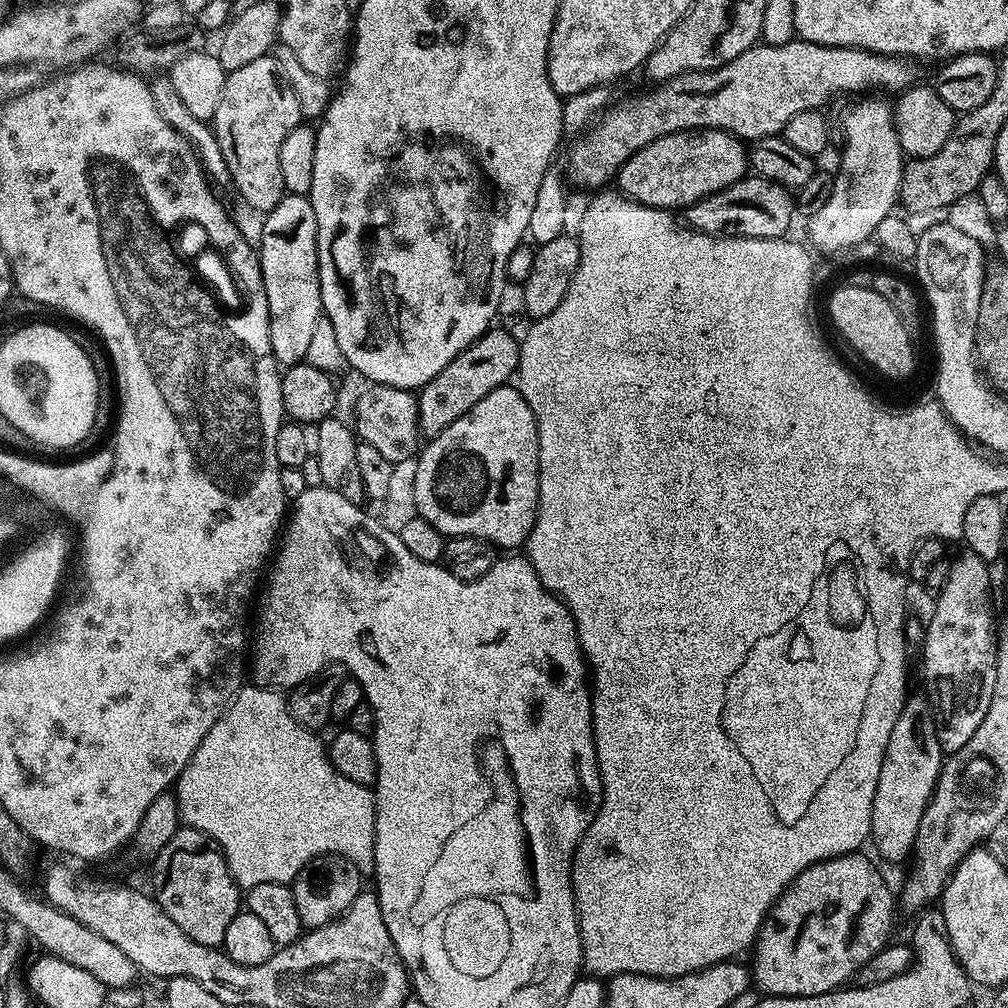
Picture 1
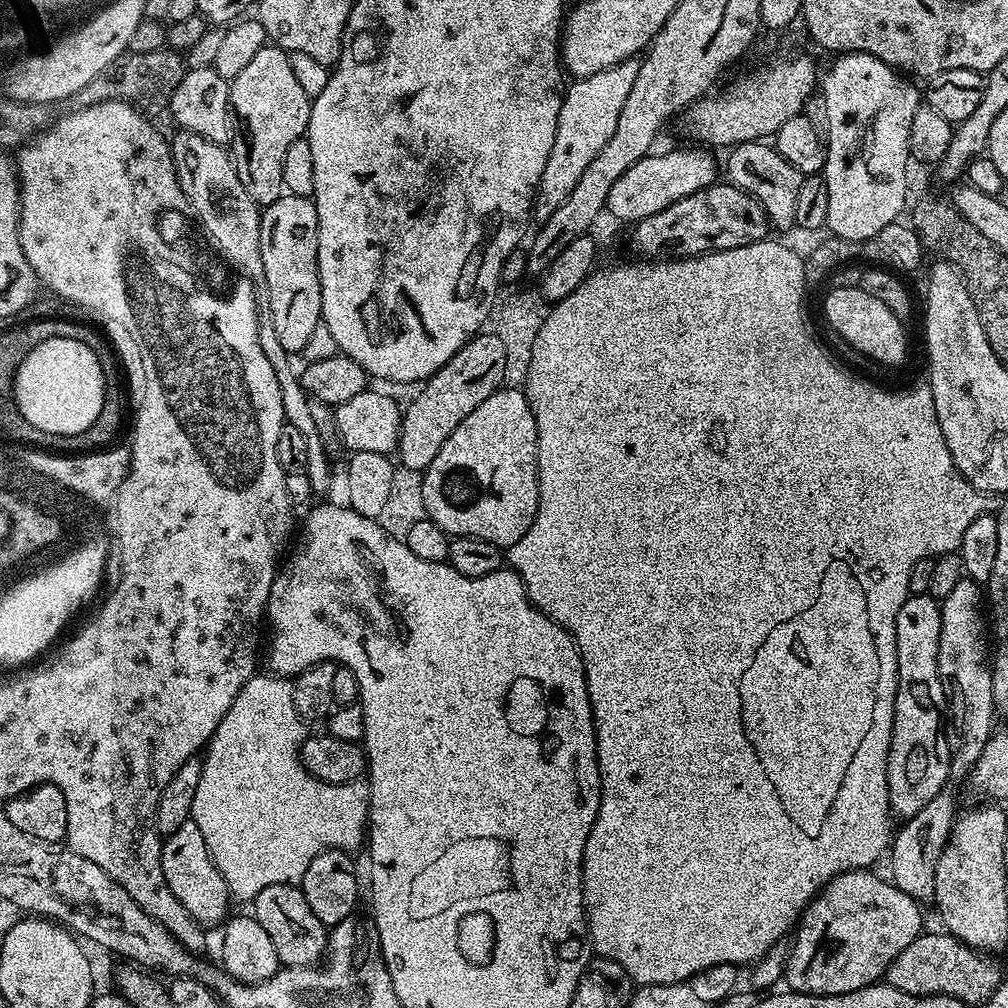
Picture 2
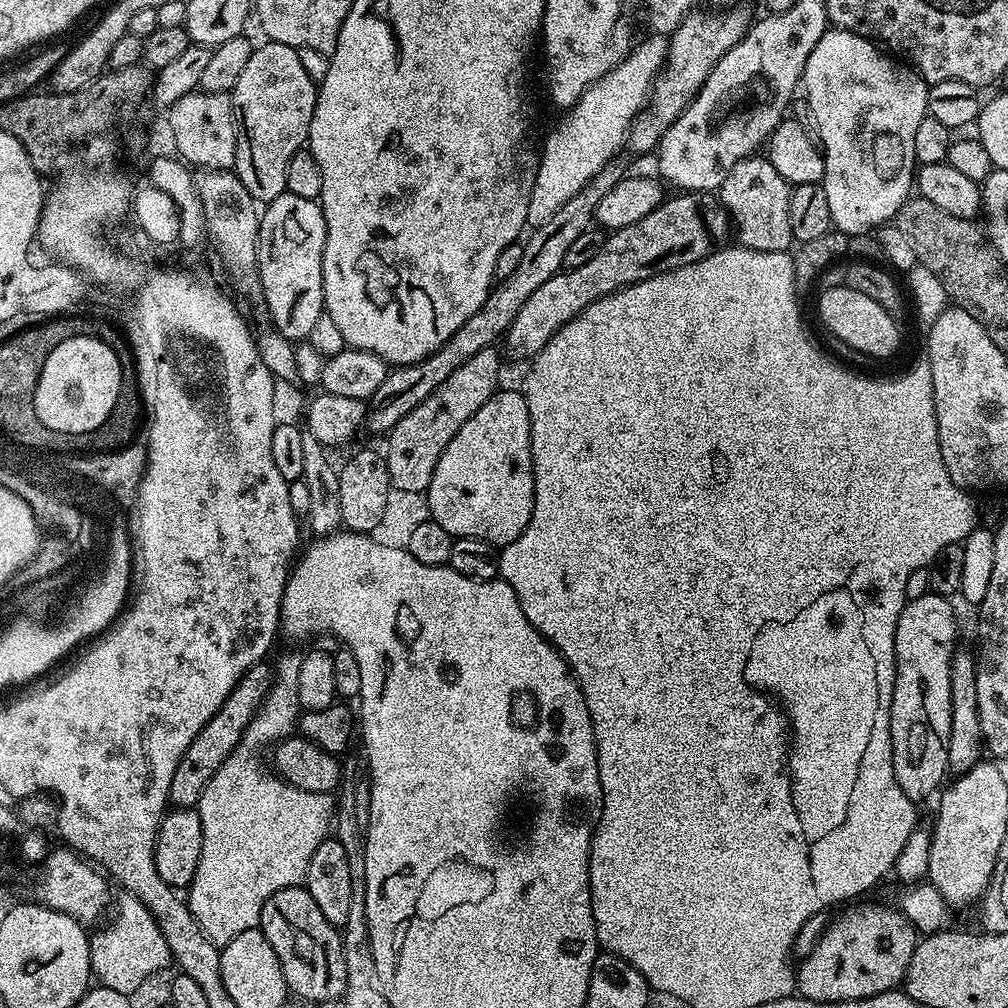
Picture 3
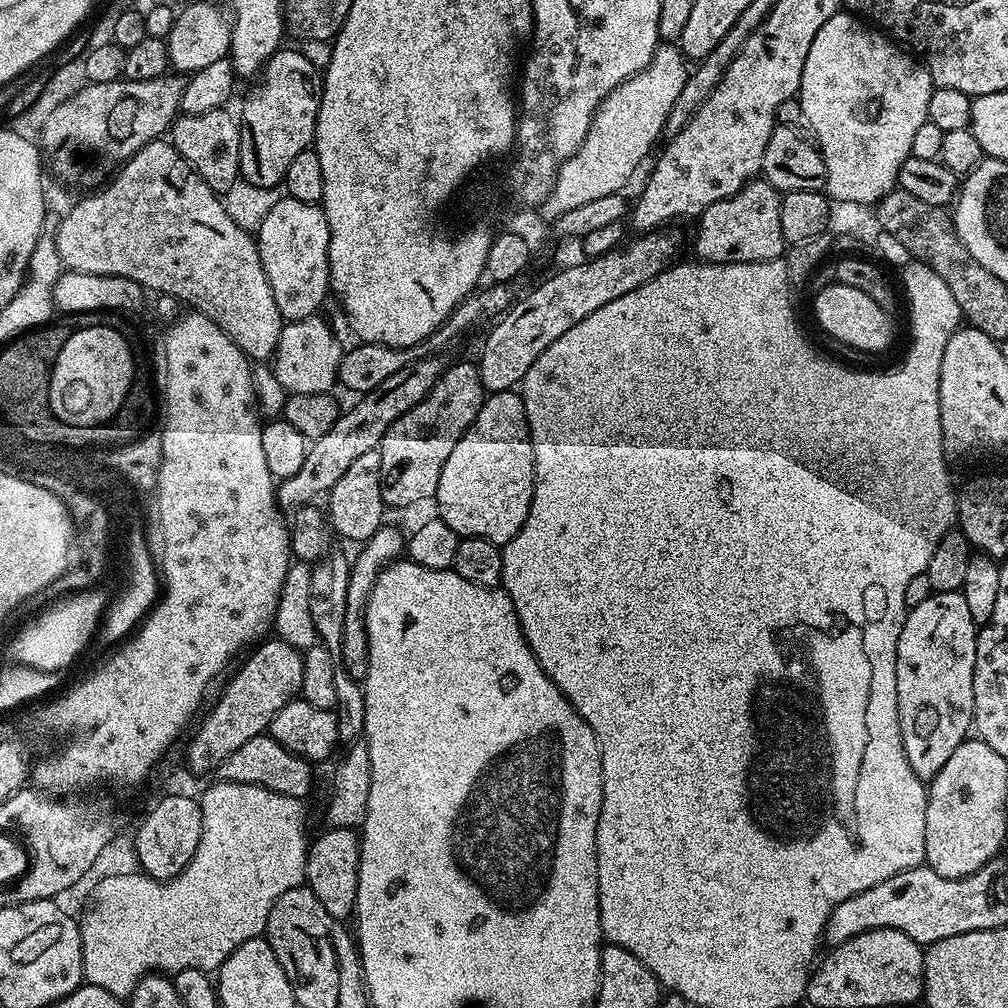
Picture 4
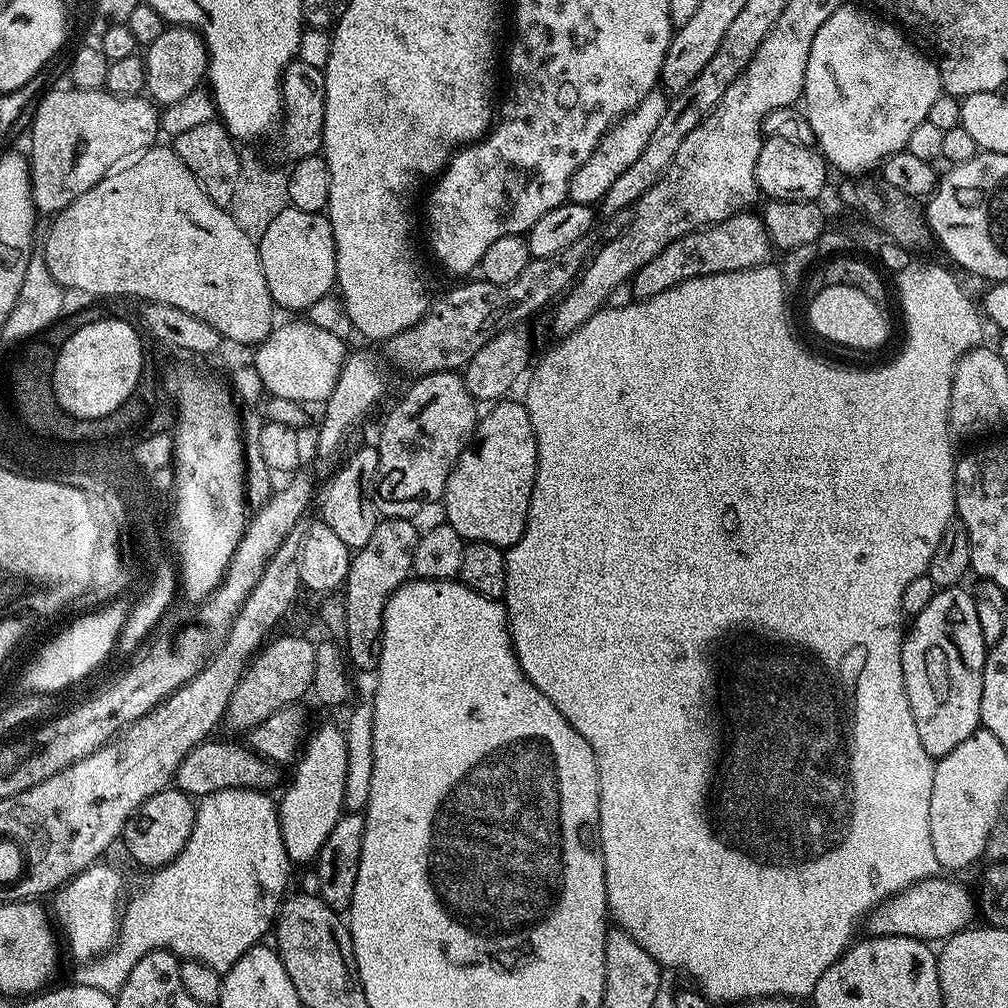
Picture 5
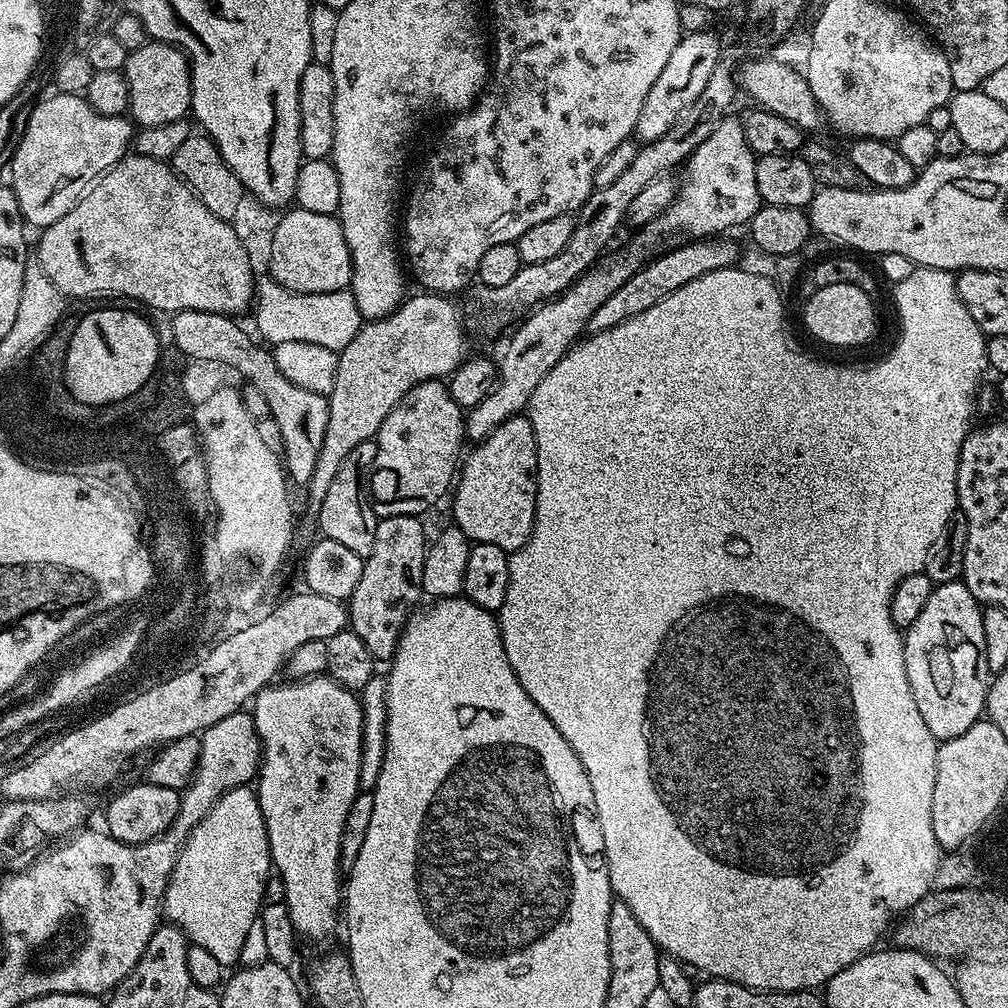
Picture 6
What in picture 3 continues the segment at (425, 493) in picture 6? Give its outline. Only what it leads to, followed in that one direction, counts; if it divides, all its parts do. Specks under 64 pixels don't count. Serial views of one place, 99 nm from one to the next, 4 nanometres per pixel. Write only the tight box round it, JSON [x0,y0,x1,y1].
[386,347,500,493]

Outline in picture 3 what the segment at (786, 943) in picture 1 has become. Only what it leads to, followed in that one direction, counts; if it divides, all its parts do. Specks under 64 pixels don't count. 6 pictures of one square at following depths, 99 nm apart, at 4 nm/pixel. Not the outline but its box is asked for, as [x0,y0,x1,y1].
[796,902,918,1002]

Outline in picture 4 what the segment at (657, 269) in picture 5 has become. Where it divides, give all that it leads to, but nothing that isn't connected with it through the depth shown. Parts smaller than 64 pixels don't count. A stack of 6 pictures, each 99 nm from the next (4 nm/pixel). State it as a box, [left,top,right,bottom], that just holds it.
[692,178,786,264]

